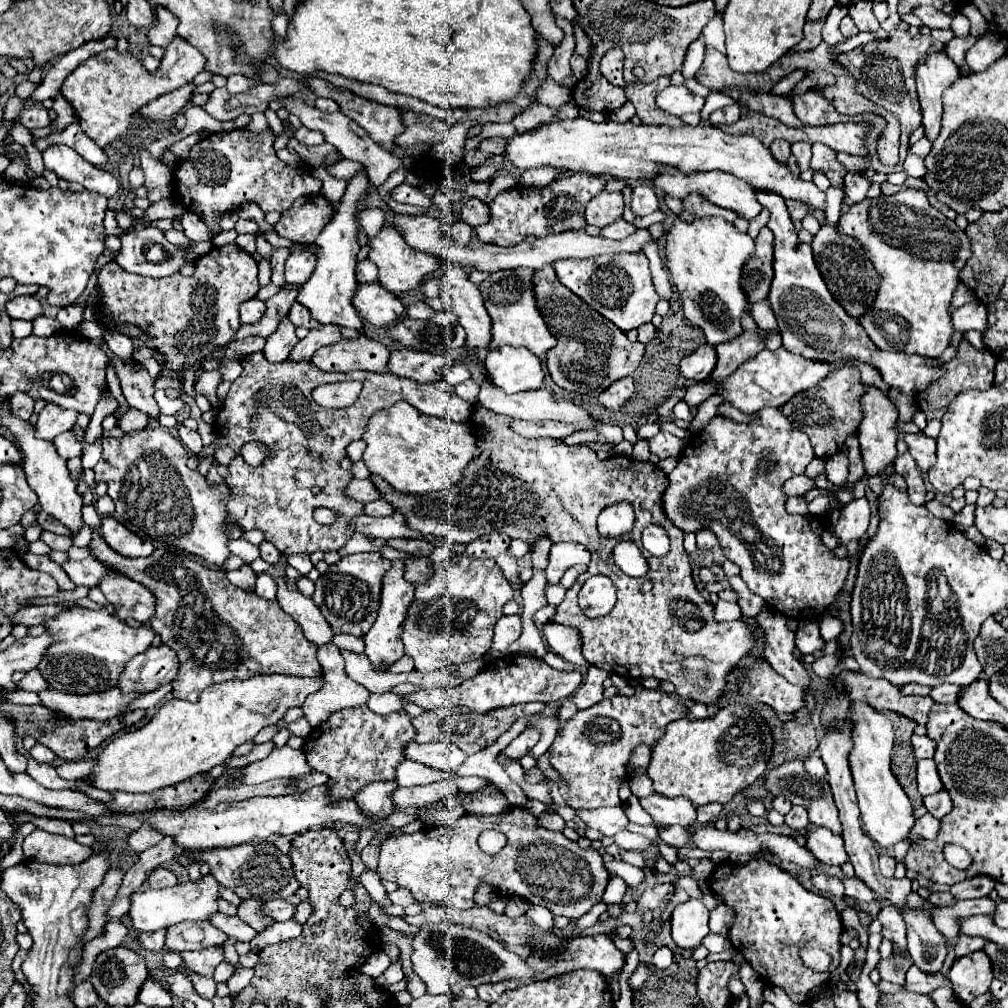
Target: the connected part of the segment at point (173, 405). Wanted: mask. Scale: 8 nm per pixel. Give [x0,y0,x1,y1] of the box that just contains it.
[154,390,186,415]

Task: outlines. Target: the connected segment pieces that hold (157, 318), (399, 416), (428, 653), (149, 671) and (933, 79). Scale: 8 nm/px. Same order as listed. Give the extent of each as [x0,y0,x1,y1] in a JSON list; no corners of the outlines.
[[97,244,259,374],[363,402,479,494],[401,554,513,672],[117,644,177,694],[915,52,959,140]]

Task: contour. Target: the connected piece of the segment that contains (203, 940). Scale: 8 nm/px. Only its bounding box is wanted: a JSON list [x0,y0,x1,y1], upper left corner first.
[165,920,227,952]

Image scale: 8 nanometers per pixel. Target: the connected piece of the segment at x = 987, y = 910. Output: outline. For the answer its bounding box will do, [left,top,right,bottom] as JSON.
[933,898,995,942]

